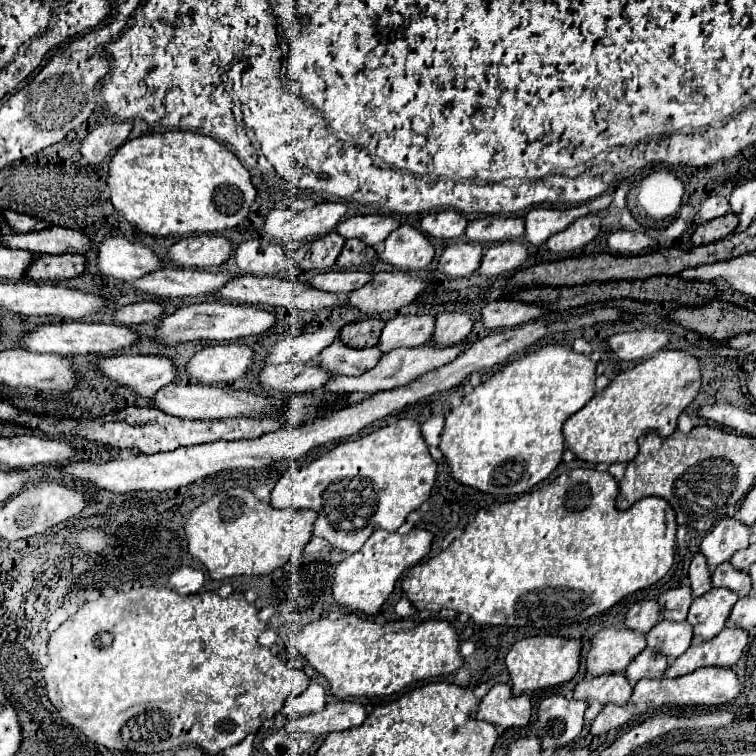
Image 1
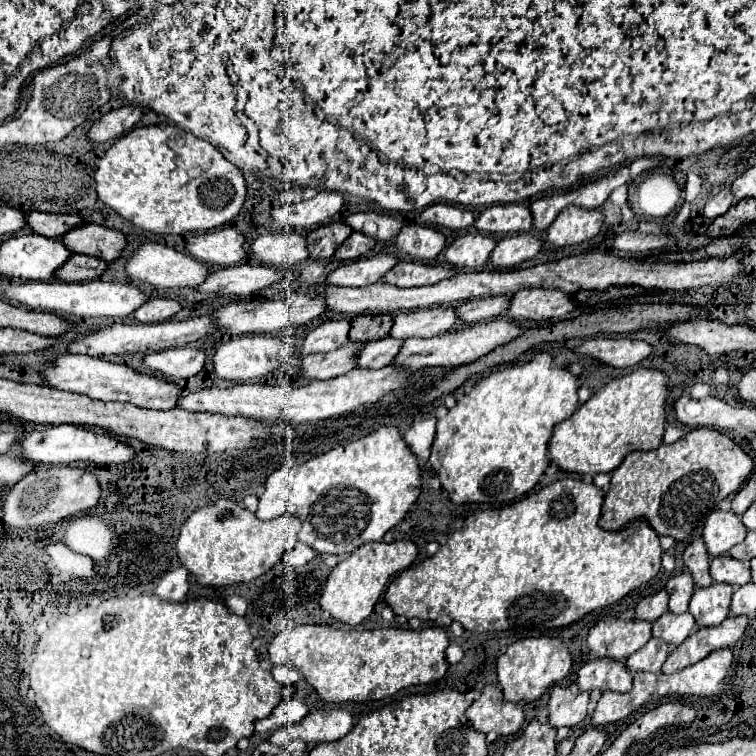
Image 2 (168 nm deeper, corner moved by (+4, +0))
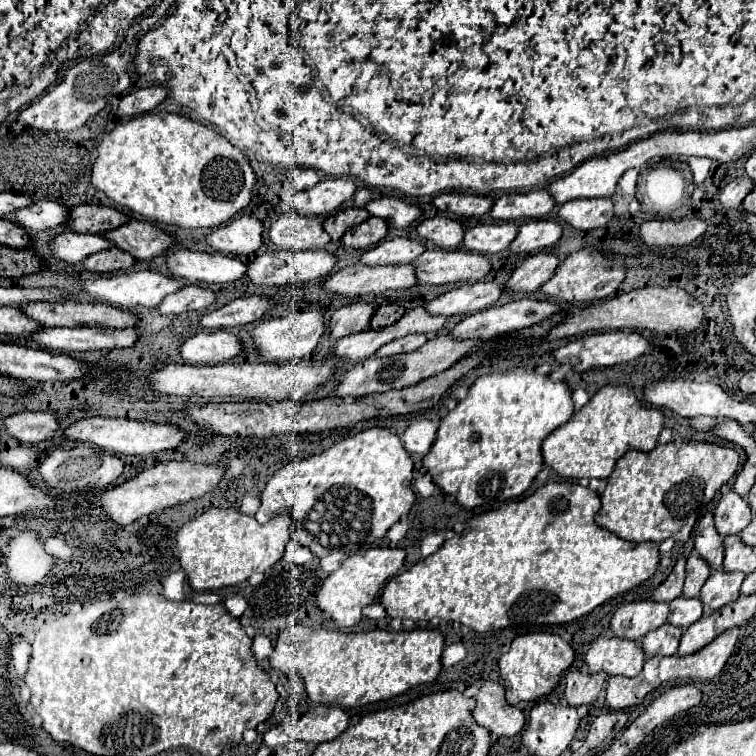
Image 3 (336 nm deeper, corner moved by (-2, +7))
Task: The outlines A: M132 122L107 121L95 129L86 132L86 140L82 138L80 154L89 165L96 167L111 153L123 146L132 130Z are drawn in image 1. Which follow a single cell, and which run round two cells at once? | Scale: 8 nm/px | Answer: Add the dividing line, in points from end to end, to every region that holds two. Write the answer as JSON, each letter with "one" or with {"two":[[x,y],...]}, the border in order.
{"A":"one"}

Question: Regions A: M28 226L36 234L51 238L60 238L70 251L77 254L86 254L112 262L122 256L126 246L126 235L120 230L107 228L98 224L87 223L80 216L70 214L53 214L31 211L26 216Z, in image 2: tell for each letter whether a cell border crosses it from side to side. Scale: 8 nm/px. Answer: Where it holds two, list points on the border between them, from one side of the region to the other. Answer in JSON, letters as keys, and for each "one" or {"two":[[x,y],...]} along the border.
{"A":{"two":[[86,222],[70,229],[60,238]]}}

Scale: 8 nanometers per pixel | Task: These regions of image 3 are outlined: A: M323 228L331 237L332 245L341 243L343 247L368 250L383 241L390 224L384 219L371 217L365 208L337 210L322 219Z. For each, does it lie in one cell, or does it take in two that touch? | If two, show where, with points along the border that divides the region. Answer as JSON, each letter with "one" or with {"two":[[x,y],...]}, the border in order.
{"A":{"two":[[370,217],[352,226],[341,237],[340,242]]}}

